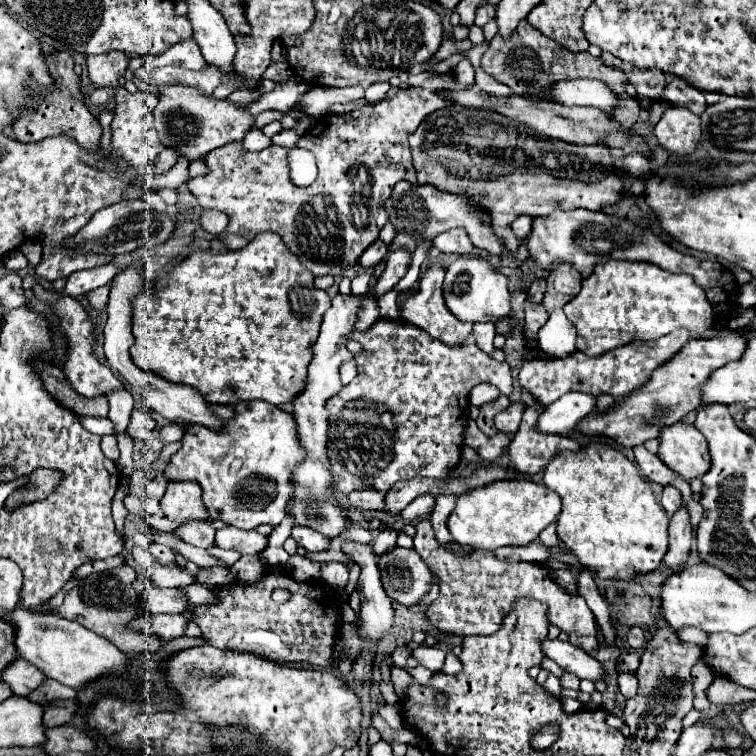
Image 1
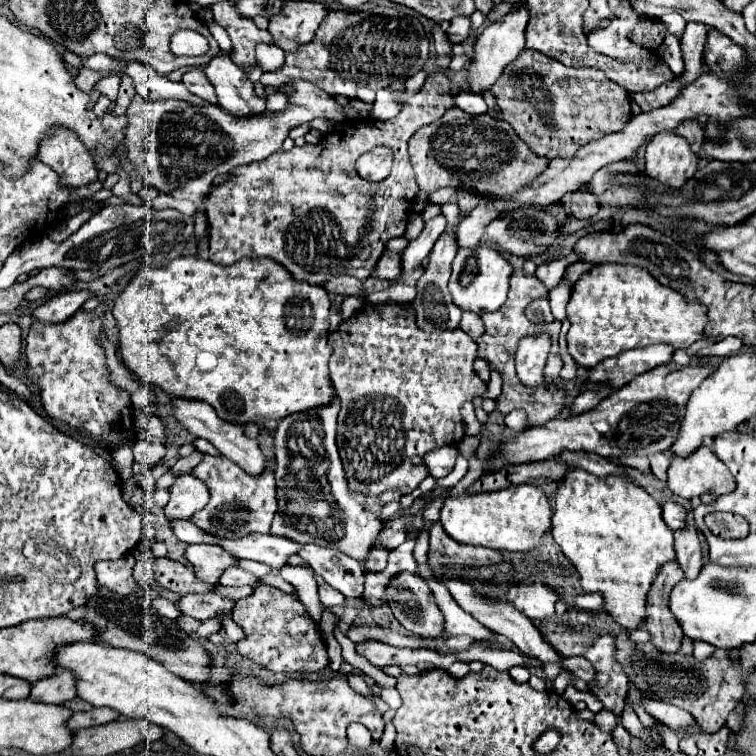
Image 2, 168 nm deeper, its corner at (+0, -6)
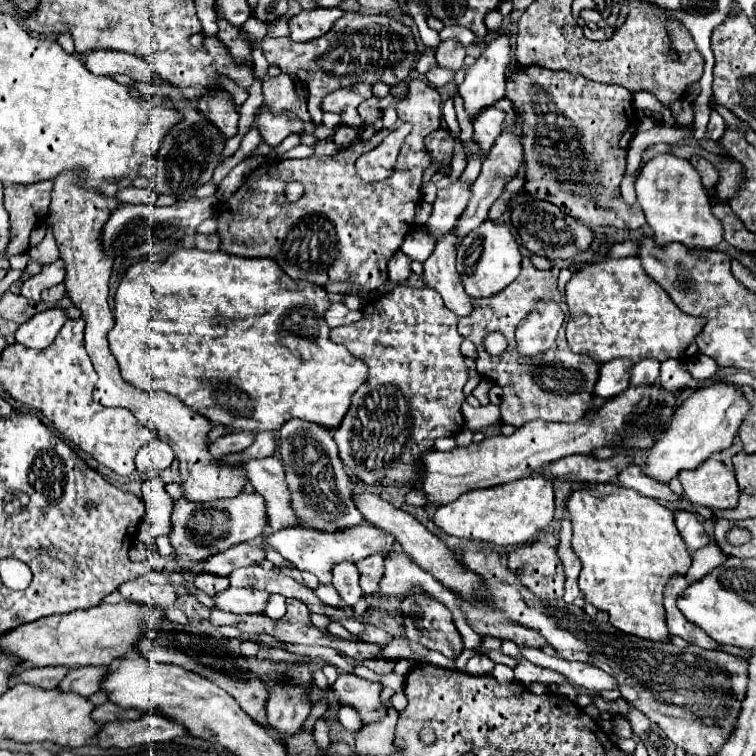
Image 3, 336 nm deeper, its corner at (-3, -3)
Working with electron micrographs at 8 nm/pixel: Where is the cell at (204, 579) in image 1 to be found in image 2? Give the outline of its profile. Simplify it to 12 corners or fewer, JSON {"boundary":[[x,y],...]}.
{"boundary":[[188,544],[186,556],[208,584],[218,584],[236,556],[222,546]]}

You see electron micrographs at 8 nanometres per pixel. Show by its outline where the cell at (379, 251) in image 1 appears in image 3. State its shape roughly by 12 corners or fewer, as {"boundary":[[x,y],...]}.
{"boundary":[[397,251],[389,259],[389,283],[399,285],[411,275],[411,259]]}

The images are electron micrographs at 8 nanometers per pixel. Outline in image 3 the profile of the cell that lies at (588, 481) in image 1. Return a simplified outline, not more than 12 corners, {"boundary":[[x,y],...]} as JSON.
{"boundary":[[573,491],[585,601],[667,641],[663,587],[691,551],[657,499]]}

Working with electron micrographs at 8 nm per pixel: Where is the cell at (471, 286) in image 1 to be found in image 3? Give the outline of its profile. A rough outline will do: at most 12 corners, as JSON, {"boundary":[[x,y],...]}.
{"boundary":[[485,221],[457,249],[473,299],[497,295],[521,269],[517,239]]}

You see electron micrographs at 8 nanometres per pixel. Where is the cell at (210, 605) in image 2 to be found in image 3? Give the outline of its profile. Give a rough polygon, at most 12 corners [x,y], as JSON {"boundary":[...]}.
{"boundary":[[227,587],[213,609],[263,613],[267,591]]}

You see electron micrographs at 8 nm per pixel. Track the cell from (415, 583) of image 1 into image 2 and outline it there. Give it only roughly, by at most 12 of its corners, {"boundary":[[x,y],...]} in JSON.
{"boundary":[[418,574],[386,588],[396,620],[420,638],[444,638],[444,616]]}

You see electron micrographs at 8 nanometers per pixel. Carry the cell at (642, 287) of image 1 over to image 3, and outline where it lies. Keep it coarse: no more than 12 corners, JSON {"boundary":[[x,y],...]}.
{"boundary":[[637,257],[567,283],[567,343],[597,363],[681,357],[685,315]]}

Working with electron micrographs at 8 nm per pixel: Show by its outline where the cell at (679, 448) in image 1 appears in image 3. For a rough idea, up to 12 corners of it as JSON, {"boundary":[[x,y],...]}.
{"boundary":[[713,457],[679,471],[683,495],[709,509],[735,507],[735,473]]}

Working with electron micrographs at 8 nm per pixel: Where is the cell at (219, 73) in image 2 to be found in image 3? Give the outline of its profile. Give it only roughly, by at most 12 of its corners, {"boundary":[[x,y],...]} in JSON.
{"boundary":[[257,109],[255,127],[277,147],[287,135],[303,133],[293,113]]}

